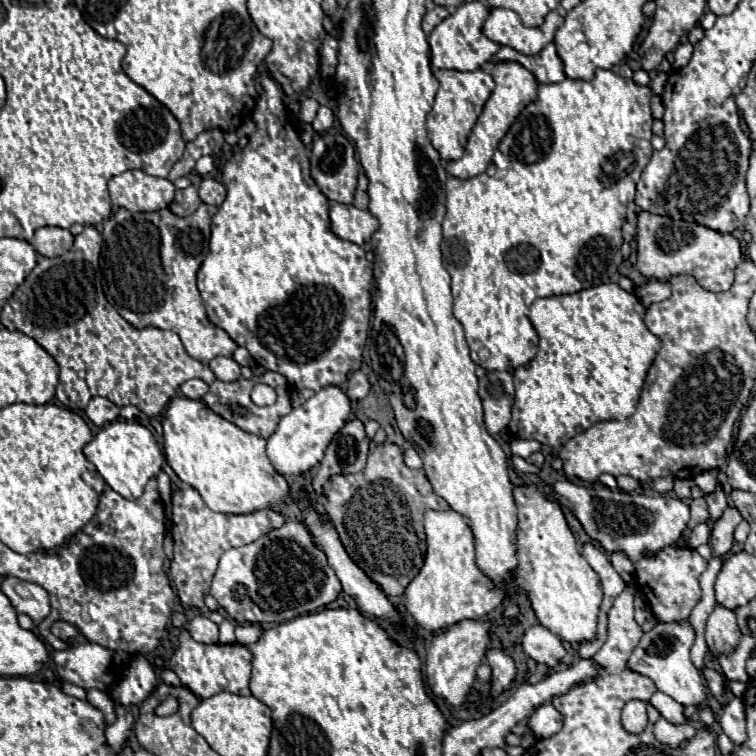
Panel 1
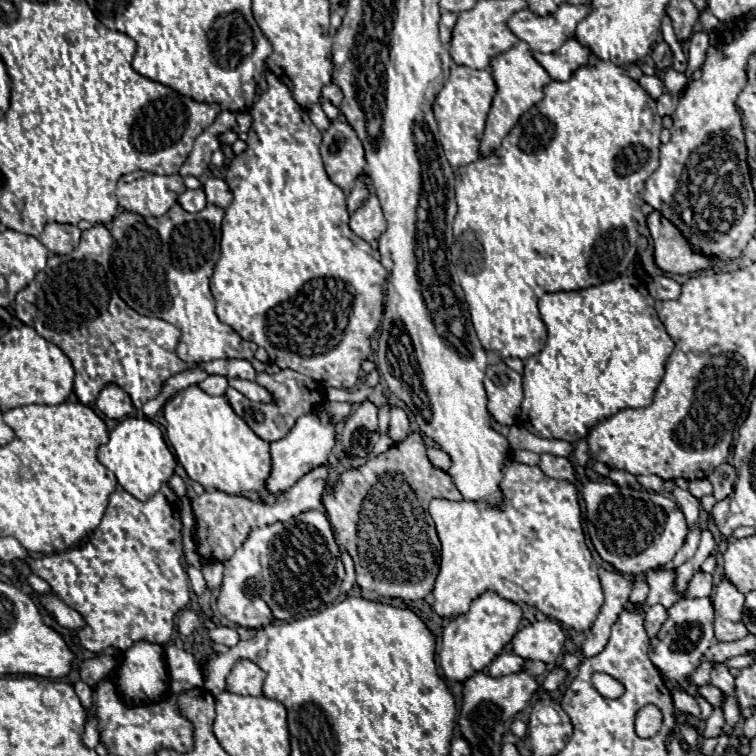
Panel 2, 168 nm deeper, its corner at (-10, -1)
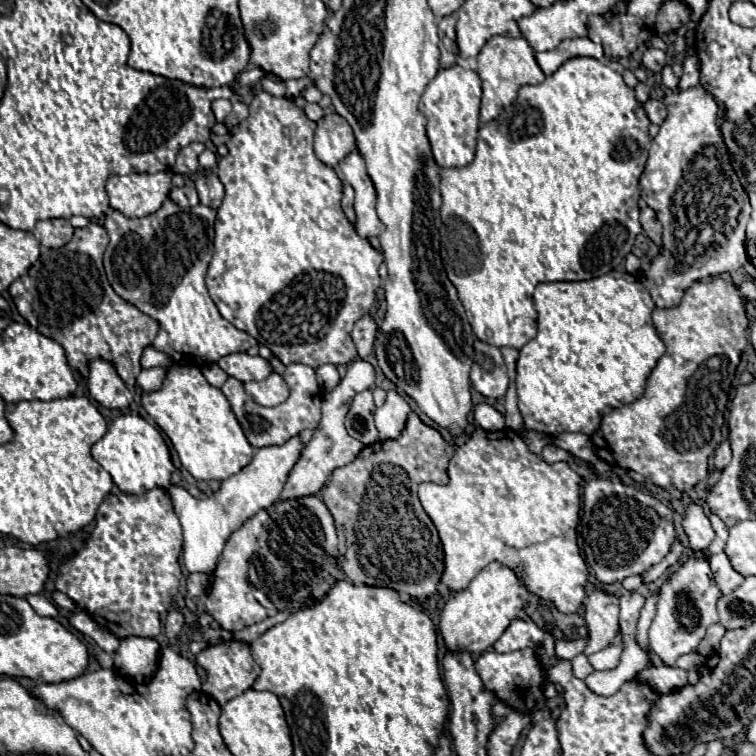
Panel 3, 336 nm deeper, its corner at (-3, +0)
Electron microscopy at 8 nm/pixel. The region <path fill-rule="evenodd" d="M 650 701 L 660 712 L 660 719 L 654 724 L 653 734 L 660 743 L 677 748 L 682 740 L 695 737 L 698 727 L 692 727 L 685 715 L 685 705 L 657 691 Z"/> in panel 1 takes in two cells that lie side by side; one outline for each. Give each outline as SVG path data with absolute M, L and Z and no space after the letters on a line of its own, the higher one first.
M657 691L650 701L652 706L660 712L662 718L673 725L689 724L689 718L685 715L685 705L678 703L675 699L666 696L664 693Z
M661 716L654 724L653 734L660 743L664 743L670 748L677 748L682 740L695 737L697 730L698 727L692 727L691 723L673 725Z

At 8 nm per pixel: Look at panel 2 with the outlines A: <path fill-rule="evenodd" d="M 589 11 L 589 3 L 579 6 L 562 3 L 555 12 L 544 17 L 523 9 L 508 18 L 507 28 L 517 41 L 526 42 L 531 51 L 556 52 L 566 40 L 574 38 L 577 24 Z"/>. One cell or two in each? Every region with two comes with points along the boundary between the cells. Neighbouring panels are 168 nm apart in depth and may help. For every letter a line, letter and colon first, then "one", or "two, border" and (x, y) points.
A: one

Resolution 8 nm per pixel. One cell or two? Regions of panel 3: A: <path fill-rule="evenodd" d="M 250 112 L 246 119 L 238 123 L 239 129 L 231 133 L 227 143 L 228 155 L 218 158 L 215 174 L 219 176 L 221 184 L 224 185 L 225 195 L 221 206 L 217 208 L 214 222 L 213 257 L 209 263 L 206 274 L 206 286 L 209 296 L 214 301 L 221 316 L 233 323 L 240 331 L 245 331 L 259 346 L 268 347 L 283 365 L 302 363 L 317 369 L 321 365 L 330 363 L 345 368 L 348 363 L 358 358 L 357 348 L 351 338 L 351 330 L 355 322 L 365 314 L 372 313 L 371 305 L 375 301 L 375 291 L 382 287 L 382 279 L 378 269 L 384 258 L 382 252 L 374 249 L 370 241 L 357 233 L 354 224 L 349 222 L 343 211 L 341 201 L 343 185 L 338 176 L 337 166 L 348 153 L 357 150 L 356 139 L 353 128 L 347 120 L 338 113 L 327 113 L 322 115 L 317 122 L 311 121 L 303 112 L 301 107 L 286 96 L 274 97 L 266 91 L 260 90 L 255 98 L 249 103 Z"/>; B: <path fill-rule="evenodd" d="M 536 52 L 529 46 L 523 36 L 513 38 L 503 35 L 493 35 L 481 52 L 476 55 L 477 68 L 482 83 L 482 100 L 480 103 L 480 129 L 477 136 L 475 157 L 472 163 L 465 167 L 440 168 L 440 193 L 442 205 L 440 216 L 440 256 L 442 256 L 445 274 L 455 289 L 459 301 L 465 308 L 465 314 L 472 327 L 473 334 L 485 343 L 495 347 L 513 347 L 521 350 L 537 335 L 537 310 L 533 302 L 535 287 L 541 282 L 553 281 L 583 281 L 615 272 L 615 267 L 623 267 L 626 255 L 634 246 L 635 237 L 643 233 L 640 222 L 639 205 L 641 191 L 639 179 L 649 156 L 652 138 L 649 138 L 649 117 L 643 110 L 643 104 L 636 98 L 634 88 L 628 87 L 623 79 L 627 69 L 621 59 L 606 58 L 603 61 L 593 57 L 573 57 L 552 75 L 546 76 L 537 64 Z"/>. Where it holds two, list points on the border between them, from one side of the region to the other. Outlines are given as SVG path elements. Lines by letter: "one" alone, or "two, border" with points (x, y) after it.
A: two, border (316, 122), (313, 133), (313, 152), (326, 164), (336, 168)
B: two, border (546, 77), (535, 84), (523, 84), (518, 89), (512, 102), (495, 117), (480, 124)

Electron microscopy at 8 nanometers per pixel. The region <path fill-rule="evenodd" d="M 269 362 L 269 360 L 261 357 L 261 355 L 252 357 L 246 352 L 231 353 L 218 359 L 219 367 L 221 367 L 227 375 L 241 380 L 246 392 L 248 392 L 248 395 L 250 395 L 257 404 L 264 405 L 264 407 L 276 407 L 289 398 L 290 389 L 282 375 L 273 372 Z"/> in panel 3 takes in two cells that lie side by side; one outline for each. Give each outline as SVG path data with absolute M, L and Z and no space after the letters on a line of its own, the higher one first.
M246 352L231 353L230 355L225 355L218 359L219 367L221 367L227 375L235 377L237 380L241 380L243 384L246 384L248 381L261 381L269 378L269 375L274 373L269 362L269 360L261 357L261 355L255 355L255 357L252 357Z
M273 373L261 381L248 381L244 386L248 395L264 407L276 407L287 400L290 394L287 382L279 373Z

